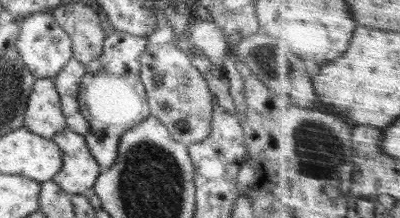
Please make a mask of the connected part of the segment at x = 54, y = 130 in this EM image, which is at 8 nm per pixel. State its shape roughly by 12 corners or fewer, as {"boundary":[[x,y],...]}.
{"boundary":[[55,78],[35,80],[24,128],[52,139],[66,126]]}

